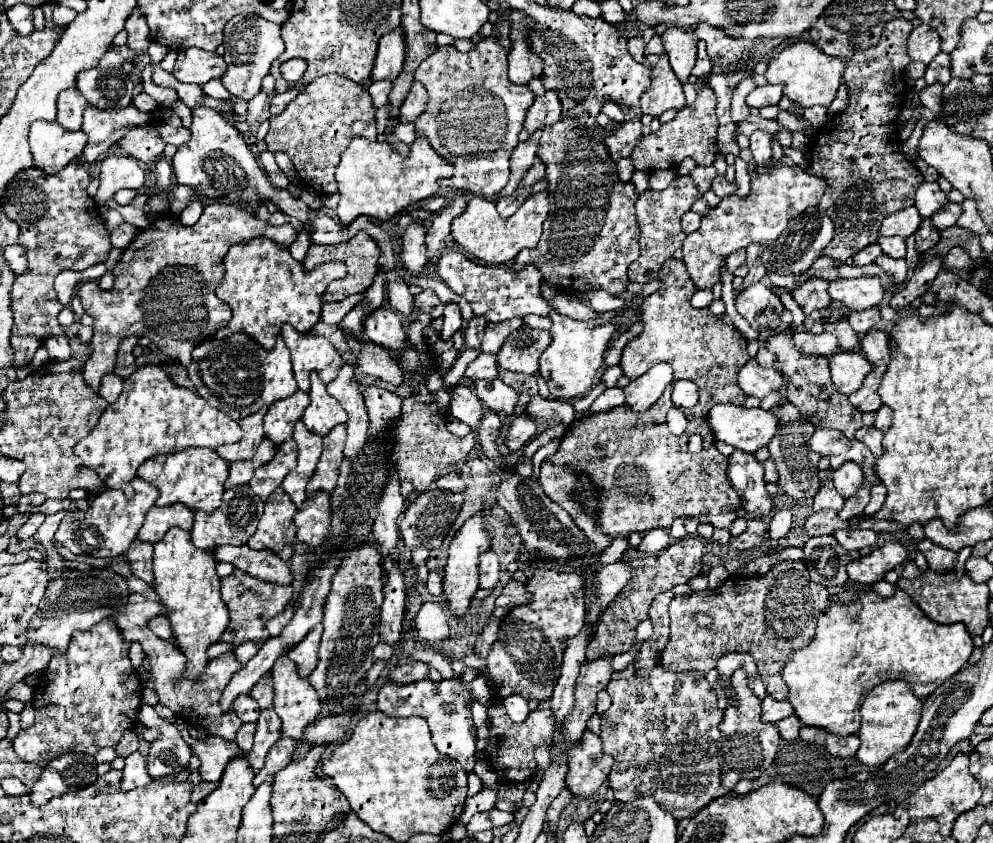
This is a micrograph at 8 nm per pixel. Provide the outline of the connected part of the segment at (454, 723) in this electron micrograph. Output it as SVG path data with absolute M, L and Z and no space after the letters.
M424 678L416 684L408 684L408 686L396 686L392 682L386 682L380 692L378 692L378 700L376 706L380 712L390 714L390 716L422 716L428 726L432 741L436 746L436 750L444 756L450 756L452 760L460 762L462 770L466 774L470 774L474 770L474 754L476 754L476 726L472 722L472 714L470 714L470 704L474 702L470 690L458 680L440 680L440 682L432 682L430 678Z

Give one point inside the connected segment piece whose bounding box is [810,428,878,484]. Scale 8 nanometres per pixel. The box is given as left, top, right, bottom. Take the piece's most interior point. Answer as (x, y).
(828, 442)

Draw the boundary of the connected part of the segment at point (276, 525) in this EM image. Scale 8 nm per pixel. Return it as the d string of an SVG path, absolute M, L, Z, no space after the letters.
M278 488L268 498L266 510L258 522L258 530L248 540L248 546L252 550L280 552L284 546L294 544L296 538L294 514L296 514L296 506L292 506L292 500L284 494L284 490Z

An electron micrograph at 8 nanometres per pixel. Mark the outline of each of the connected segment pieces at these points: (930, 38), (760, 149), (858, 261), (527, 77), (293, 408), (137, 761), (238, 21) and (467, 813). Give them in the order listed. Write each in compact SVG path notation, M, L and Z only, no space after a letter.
M920 24L918 28L912 30L908 38L908 54L912 60L930 64L938 52L940 52L940 36L934 28Z
M756 130L750 136L750 150L752 150L754 162L758 166L770 166L770 162L772 162L772 142L770 142L770 136L766 132Z
M878 244L866 246L864 250L860 250L858 254L854 254L852 258L848 258L846 264L848 264L848 266L866 266L866 264L872 264L880 254L882 254L882 250L880 250Z
M514 11L512 20L512 52L508 54L508 78L512 84L528 84L532 78L540 78L542 62L532 50L528 50L528 26L536 26L536 22L528 16Z
M298 390L292 398L284 398L272 404L272 408L268 408L264 416L266 438L270 438L276 446L290 440L294 434L294 424L302 418L308 404L310 404L310 398L302 390Z
M132 752L126 758L126 766L124 766L124 778L122 778L122 790L134 790L138 786L146 786L150 782L148 772L146 772L146 758L140 752Z
M236 14L224 28L224 60L228 64L226 74L222 76L222 84L230 94L242 96L244 100L252 100L262 86L262 78L268 74L270 64L284 52L284 42L280 36L282 24L274 24L256 14Z
M482 788L476 796L470 796L466 800L466 808L464 808L464 814L460 816L458 822L470 822L470 818L478 812L486 812L486 810L492 810L496 806L496 790L494 788Z

